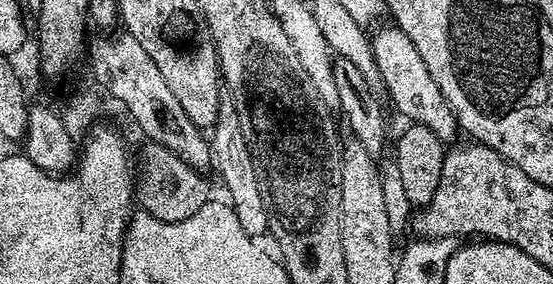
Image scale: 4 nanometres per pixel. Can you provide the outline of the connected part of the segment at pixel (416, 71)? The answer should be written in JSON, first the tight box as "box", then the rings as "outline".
{"box":[370,24,460,144],"outline":[[[397,24],[389,25],[379,25],[370,39],[381,85],[386,88],[395,108],[407,118],[407,123],[424,124],[424,128],[436,132],[444,144],[453,143],[453,138],[460,134],[460,127],[448,100],[444,100],[444,92],[440,92],[436,80],[432,80],[432,72],[428,72],[428,64],[424,64],[420,52],[416,52],[416,44],[408,40],[408,36]]]}

